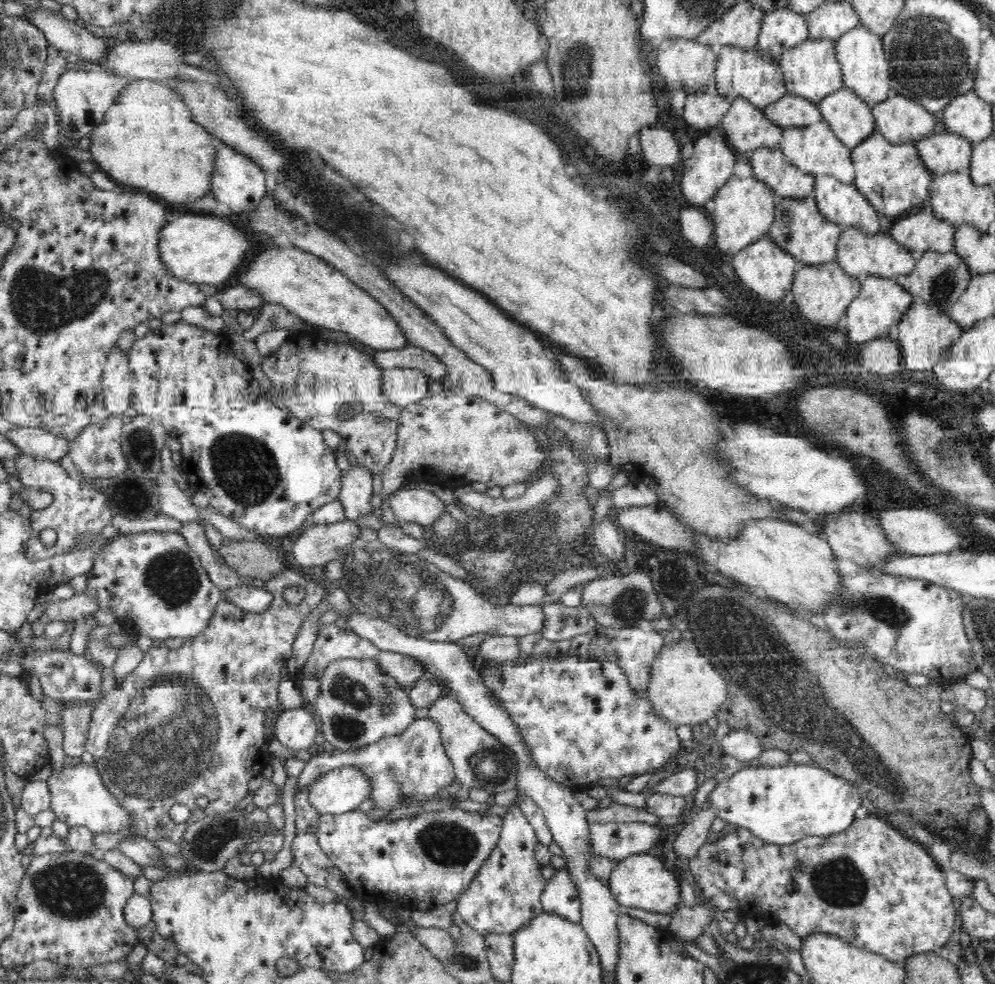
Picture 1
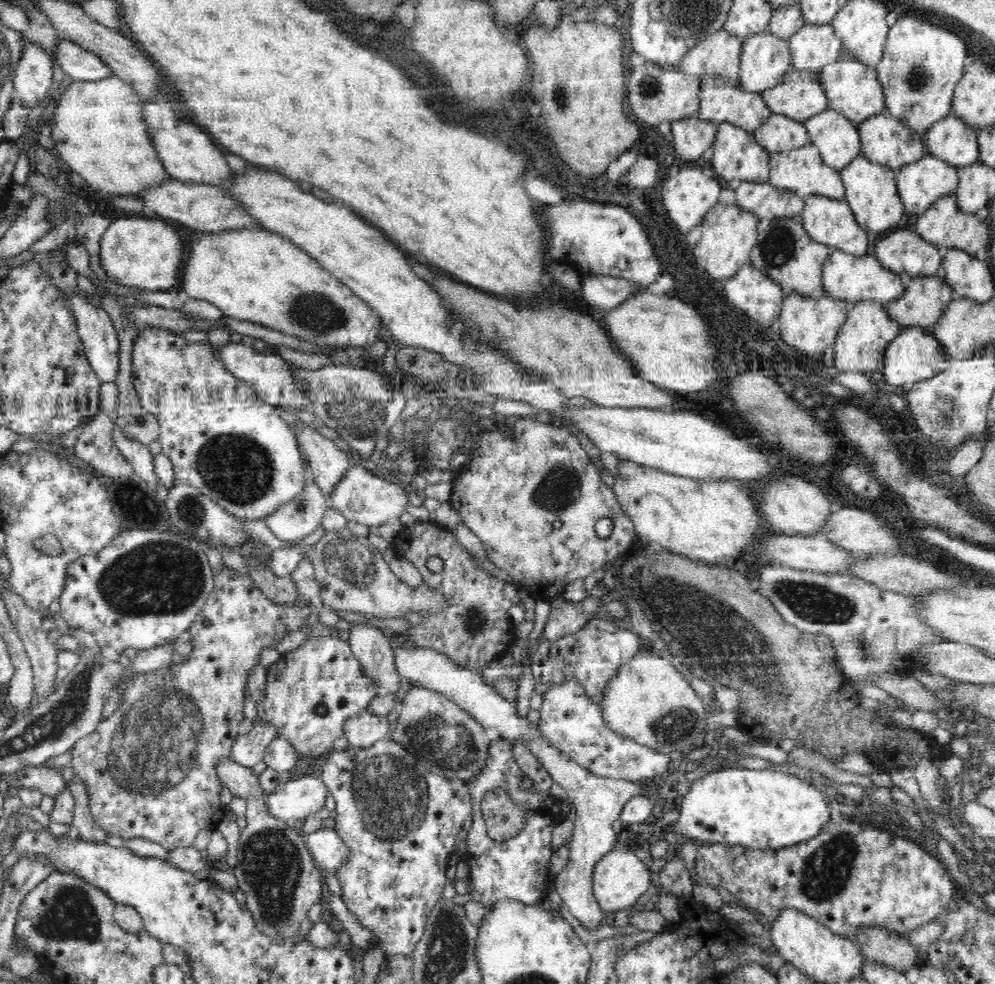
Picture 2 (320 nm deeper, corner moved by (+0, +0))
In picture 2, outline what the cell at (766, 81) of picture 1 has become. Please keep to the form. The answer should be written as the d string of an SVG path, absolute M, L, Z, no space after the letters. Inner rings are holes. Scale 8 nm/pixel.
M703 74L701 104L698 116L704 120L714 120L717 124L732 122L740 128L754 132L773 114L760 92L749 92L738 81L720 74Z

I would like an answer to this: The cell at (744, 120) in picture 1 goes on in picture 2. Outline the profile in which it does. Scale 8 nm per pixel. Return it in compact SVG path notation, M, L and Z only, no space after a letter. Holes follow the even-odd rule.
M732 122L719 124L717 136L712 144L713 157L711 158L716 175L721 176L732 185L740 180L758 181L763 183L769 180L771 174L770 151L764 149L753 132L749 132Z

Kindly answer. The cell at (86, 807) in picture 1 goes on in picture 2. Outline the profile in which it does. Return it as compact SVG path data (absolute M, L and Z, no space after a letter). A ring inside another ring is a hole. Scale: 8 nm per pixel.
M46 764L20 770L11 780L19 787L38 789L43 796L49 796L52 799L58 798L64 790L69 790L69 784L64 781L62 771L56 771Z

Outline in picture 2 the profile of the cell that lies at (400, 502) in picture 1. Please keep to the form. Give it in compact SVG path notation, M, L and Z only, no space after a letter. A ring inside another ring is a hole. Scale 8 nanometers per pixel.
M362 462L348 468L346 478L336 486L336 490L328 502L330 506L336 507L344 513L348 522L369 527L381 526L384 523L391 523L393 519L400 518L410 504L408 497L408 493L404 491L401 484L380 478L380 472L376 472L369 462Z

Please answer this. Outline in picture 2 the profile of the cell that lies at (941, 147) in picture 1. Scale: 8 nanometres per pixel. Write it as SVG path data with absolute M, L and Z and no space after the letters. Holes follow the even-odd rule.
M930 154L899 168L896 184L906 212L919 216L938 197L946 193L956 193L958 175L959 169L956 166Z

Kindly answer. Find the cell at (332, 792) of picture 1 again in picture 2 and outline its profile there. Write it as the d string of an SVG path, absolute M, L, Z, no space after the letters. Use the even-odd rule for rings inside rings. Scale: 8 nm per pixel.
M305 774L276 785L266 801L274 817L288 822L320 812L328 796L330 791L318 775Z

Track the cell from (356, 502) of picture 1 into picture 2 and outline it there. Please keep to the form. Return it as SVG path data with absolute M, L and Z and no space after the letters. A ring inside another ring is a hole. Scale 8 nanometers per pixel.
M295 421L292 425L298 443L302 460L311 468L313 481L321 488L321 491L330 499L336 486L346 478L350 460L332 440L311 428L308 423Z

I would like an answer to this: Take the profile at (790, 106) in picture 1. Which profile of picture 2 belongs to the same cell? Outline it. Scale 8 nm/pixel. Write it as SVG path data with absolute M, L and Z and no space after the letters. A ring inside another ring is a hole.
M772 114L753 134L770 154L800 148L810 142L805 122L784 114Z

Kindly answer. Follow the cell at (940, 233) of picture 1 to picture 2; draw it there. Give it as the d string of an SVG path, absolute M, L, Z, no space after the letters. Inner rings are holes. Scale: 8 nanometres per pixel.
M896 228L896 231L878 242L875 255L884 267L892 269L894 273L904 274L905 272L911 278L914 278L918 273L920 275L940 273L944 253L943 249L922 239L920 233L916 232L914 228L904 228L902 230Z

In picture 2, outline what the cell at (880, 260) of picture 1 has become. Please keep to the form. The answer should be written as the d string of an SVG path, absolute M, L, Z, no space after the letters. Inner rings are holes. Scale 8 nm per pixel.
M840 248L834 249L834 252L824 261L822 280L822 291L836 299L845 300L848 304L848 311L860 300L874 300L886 306L888 301L904 294L904 284L900 280L900 274L884 267L876 255L856 256Z

